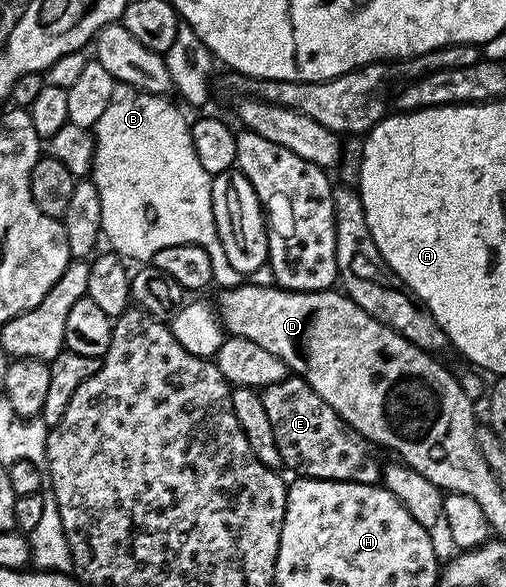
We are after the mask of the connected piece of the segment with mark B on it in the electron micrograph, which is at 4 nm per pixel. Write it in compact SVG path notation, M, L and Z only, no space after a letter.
M118 83L111 93L111 105L107 105L103 117L99 117L95 134L95 161L93 162L93 184L99 189L103 205L101 230L104 238L116 254L126 260L152 260L159 249L167 245L199 245L211 257L213 283L219 285L230 274L227 253L219 241L215 225L213 198L211 189L213 180L203 169L199 157L195 157L195 145L189 132L191 123L179 108L173 107L172 98L164 95L152 95L135 89L126 83Z

